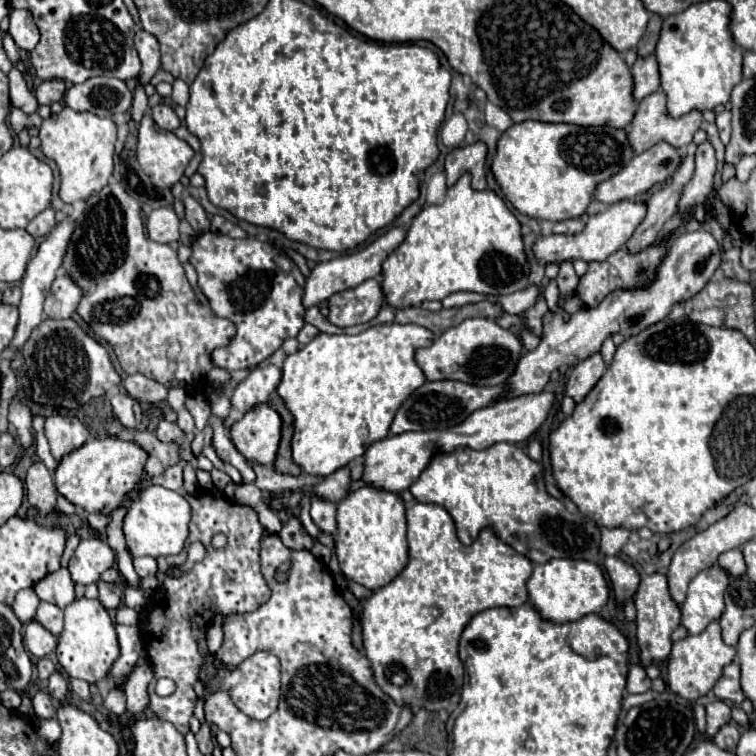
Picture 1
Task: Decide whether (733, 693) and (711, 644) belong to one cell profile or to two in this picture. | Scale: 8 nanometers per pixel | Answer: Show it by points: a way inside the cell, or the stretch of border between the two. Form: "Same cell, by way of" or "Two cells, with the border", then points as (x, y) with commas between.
Two cells, with the border (712, 689), (717, 684), (717, 681), (721, 678), (723, 669), (727, 665), (729, 665), (729, 663), (732, 663), (735, 659), (737, 659)

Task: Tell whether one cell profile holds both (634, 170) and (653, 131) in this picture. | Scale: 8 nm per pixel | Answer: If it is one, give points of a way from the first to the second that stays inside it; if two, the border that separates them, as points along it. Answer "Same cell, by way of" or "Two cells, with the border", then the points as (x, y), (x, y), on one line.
Two cells, with the border (634, 156), (640, 155), (643, 151), (648, 151), (653, 145), (662, 142), (669, 143), (670, 146), (682, 151)

